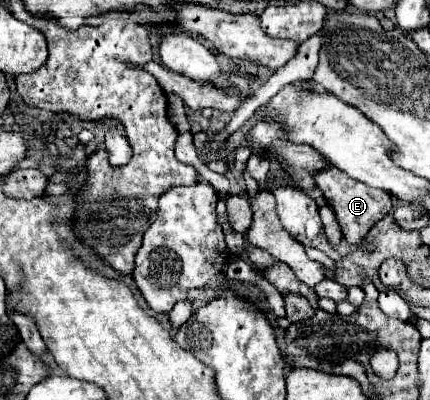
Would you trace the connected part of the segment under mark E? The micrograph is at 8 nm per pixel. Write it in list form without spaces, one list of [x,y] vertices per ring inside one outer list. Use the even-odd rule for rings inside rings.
[[[325,166],[325,168],[317,170],[313,174],[313,180],[315,180],[317,188],[321,190],[321,194],[325,196],[327,204],[331,206],[331,210],[335,212],[337,222],[341,226],[341,232],[343,232],[343,236],[345,236],[345,240],[349,244],[355,244],[355,246],[363,244],[363,238],[367,236],[371,226],[393,210],[391,194],[387,194],[385,190],[377,190],[377,188],[371,188],[371,186],[365,186],[363,182],[353,180],[351,176],[347,176],[345,172],[341,172],[335,166]]]

